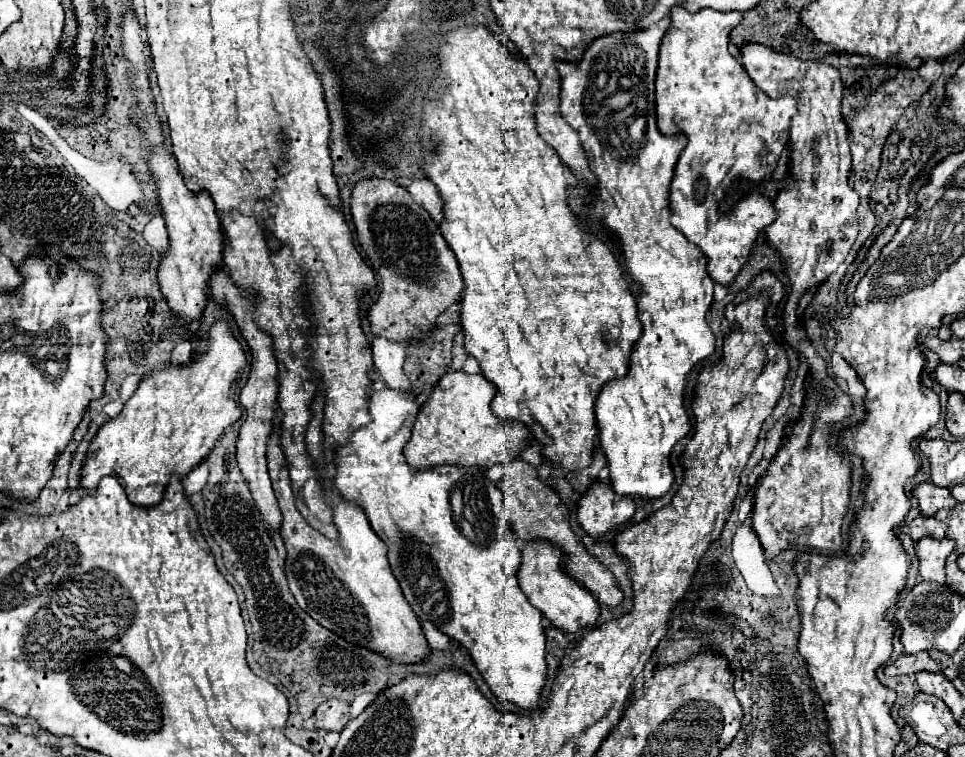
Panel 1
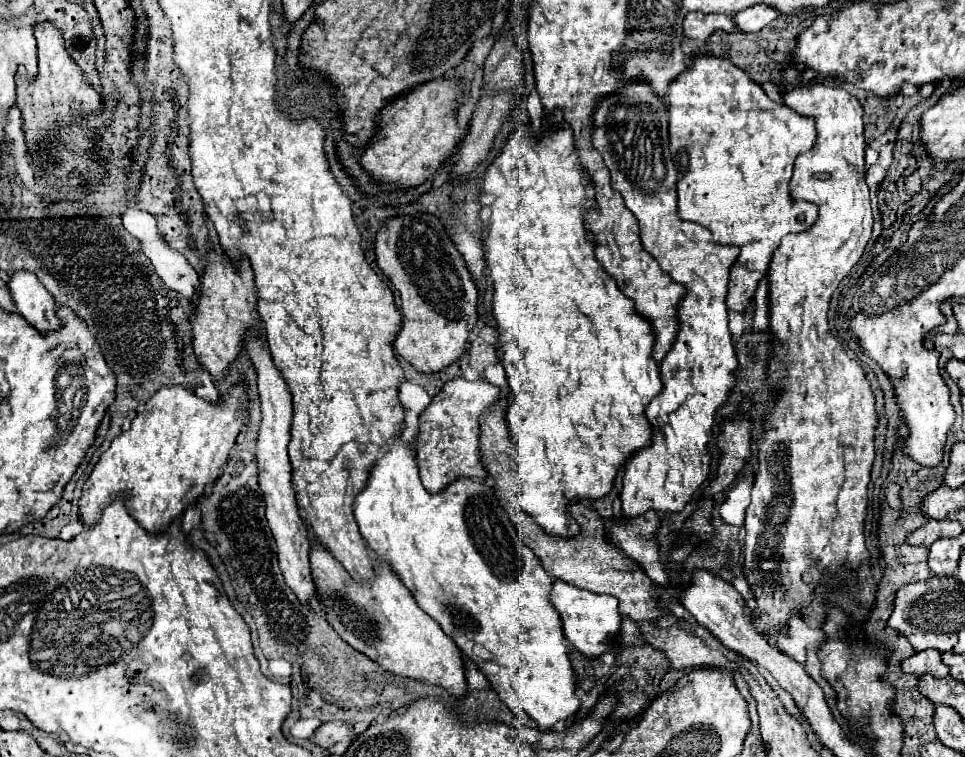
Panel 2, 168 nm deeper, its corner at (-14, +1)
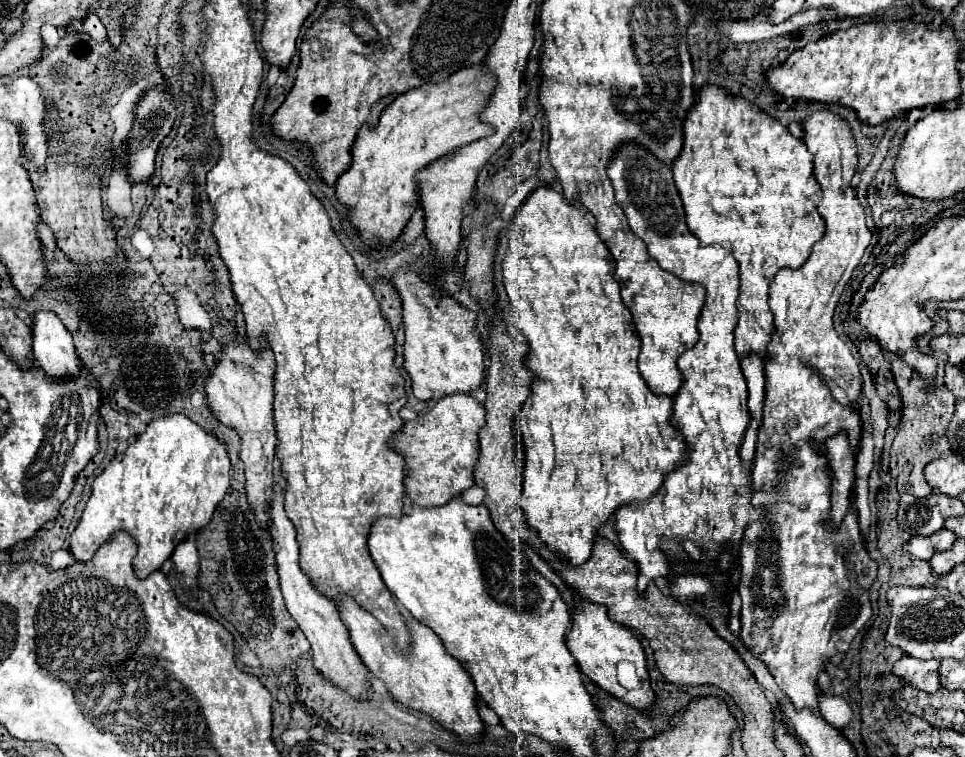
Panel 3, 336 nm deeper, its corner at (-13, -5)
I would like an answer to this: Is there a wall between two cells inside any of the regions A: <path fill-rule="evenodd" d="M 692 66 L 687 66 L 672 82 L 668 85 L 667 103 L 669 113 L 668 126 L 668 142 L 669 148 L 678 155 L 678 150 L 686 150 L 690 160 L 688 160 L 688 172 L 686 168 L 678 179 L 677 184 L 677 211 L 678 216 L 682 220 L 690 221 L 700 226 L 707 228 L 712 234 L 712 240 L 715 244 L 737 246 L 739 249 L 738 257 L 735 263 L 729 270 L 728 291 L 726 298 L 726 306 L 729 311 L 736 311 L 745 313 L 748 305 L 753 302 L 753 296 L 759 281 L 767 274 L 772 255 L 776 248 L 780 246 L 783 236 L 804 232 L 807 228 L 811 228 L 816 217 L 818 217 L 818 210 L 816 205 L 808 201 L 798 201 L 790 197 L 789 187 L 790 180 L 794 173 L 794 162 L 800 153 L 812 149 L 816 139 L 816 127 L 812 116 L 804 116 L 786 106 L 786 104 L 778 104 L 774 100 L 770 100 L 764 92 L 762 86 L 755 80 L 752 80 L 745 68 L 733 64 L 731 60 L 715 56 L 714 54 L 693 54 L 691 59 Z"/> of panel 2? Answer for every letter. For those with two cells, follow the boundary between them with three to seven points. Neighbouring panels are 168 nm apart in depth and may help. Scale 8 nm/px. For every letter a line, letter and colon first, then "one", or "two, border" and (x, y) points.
A: one

